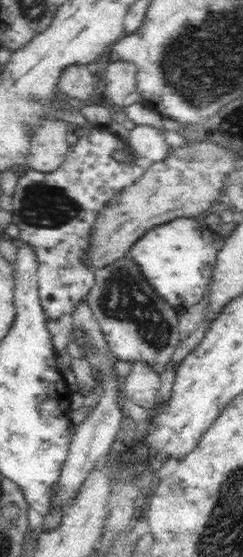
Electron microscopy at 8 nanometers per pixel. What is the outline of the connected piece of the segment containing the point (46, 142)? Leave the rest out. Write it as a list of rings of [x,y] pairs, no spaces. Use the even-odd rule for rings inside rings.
[[[50,118],[43,121],[33,139],[26,165],[43,173],[59,169],[69,150],[67,135],[67,127],[60,120]]]

